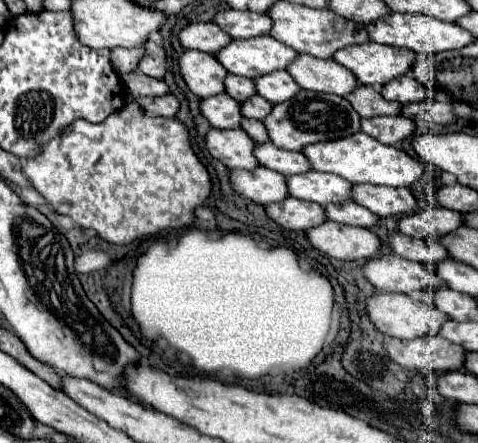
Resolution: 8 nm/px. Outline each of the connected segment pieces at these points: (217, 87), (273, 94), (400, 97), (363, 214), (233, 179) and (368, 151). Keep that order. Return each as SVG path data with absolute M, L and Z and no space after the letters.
M184 50L178 58L178 70L190 92L198 98L224 92L222 80L228 72L222 68L222 64L218 64L218 60L214 60L212 54Z
M286 70L256 76L254 86L256 86L256 94L266 98L272 104L278 104L282 100L290 100L290 96L294 96L294 92L300 90L294 84L294 80L290 80L290 76L286 76Z
M404 74L404 76L394 78L388 84L384 84L382 90L380 90L380 94L386 100L396 100L400 104L420 102L420 100L428 98L426 88L422 88L422 84L418 84L418 80L414 80L410 74Z
M352 200L346 202L346 204L326 204L324 214L332 222L340 222L340 224L348 224L348 226L366 226L366 228L370 228L378 222L378 218L370 210L354 204Z
M262 166L254 170L230 168L228 182L236 194L256 204L270 204L284 200L288 196L284 176L278 172L270 172L268 168Z
M358 132L346 138L308 144L300 150L310 166L318 172L332 172L342 176L352 184L382 184L382 186L410 186L424 176L424 164L410 158L404 150L394 146L384 146L372 136Z

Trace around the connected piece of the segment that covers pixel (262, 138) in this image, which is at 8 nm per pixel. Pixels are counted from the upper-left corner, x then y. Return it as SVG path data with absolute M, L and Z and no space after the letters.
M242 118L240 120L240 128L254 140L254 142L266 142L266 128L260 120L252 120L252 118Z

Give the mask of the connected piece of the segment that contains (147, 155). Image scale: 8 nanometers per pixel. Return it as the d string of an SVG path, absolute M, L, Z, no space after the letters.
M126 104L120 110L112 112L104 122L100 124L92 124L88 120L74 120L68 128L60 130L50 142L40 146L40 152L36 156L28 156L22 160L22 172L24 176L32 182L32 186L44 196L44 200L58 212L58 214L68 214L80 228L84 230L94 230L102 240L112 242L112 244L130 244L136 238L148 236L148 234L158 234L162 230L168 228L182 228L188 226L194 220L194 208L200 206L208 196L210 196L210 176L206 172L206 168L200 164L200 160L196 158L196 154L190 148L190 140L188 140L188 130L184 124L180 124L176 118L160 118L160 116L146 116L142 112L142 108L138 108L138 104Z

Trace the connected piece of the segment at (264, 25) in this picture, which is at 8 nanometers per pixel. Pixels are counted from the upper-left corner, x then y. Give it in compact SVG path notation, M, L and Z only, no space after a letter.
M222 10L214 16L214 24L218 24L232 38L252 38L268 34L272 28L272 20L266 14L258 12L238 12L238 10Z

